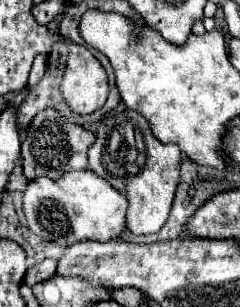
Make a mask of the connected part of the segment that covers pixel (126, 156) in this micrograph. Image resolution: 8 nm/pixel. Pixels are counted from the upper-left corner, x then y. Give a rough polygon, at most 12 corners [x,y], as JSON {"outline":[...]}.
{"outline":[[123,105],[95,131],[89,169],[127,197],[125,229],[157,233],[179,147]]}

